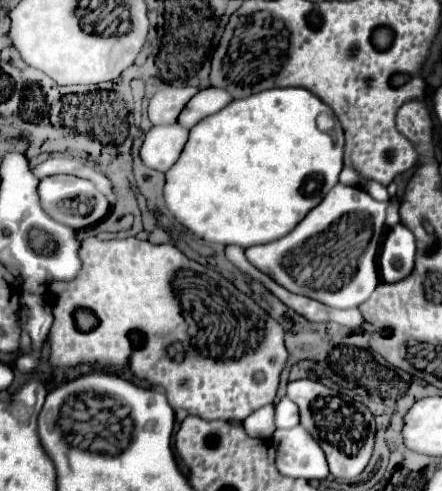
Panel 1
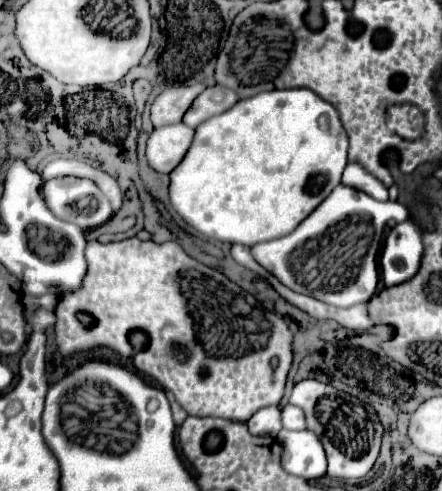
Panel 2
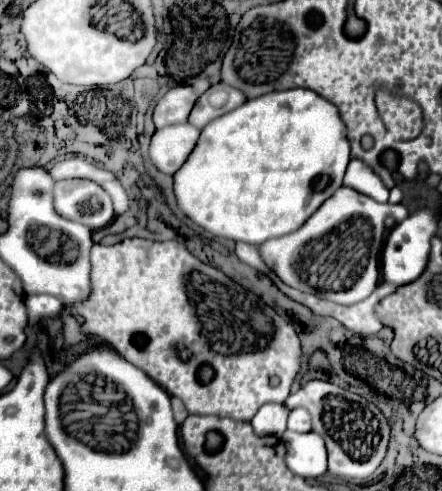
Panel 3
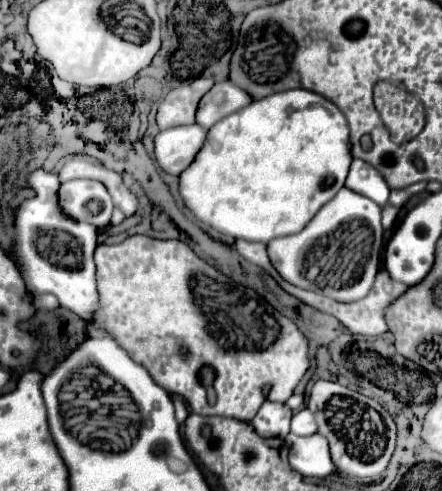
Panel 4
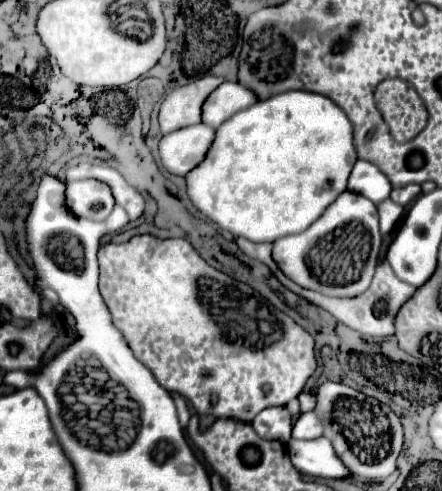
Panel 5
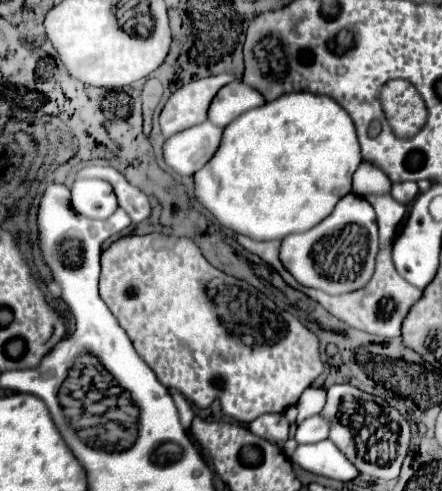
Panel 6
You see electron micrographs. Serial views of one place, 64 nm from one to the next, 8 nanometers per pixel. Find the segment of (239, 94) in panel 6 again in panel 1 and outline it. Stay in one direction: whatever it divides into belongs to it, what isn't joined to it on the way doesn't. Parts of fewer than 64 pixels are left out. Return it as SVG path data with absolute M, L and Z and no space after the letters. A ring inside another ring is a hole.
M206 88L206 90L200 90L188 104L186 108L182 110L178 122L184 124L184 128L192 128L198 124L198 120L206 118L206 116L212 116L216 112L220 112L224 106L228 106L234 98L224 92L222 88Z

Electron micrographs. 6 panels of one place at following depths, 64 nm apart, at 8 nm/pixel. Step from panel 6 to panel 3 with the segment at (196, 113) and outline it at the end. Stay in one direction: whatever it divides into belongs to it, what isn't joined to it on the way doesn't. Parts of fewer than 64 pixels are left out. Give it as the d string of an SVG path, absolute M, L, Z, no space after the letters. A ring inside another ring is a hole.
M198 78L188 84L176 86L176 90L168 90L156 104L154 124L156 128L164 128L170 124L184 124L196 104L196 100L210 88L208 78Z

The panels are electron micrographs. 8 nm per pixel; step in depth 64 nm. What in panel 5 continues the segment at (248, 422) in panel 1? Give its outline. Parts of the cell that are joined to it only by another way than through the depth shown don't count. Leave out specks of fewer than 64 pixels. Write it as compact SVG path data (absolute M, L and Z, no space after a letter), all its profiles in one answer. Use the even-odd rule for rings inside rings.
M268 408L262 410L254 420L252 428L256 430L258 436L266 440L280 440L288 442L290 440L290 430L292 430L292 420L286 408Z

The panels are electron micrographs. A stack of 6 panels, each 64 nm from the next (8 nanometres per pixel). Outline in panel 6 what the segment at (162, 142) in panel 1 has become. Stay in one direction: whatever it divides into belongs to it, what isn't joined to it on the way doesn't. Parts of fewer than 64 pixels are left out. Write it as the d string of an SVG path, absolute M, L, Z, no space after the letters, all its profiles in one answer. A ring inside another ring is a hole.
M212 122L192 126L166 140L164 160L180 176L194 176L194 172L216 154L220 140L220 126L214 126Z

